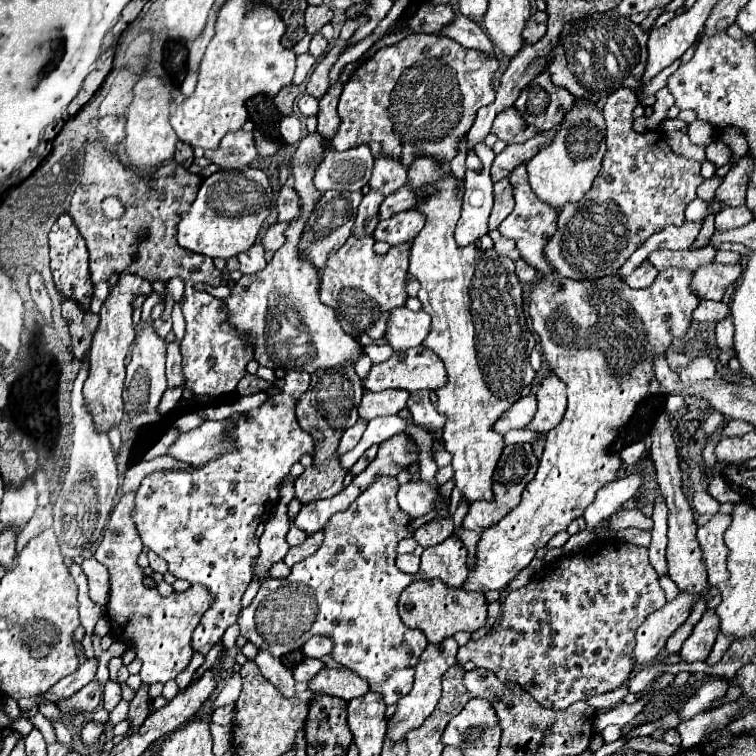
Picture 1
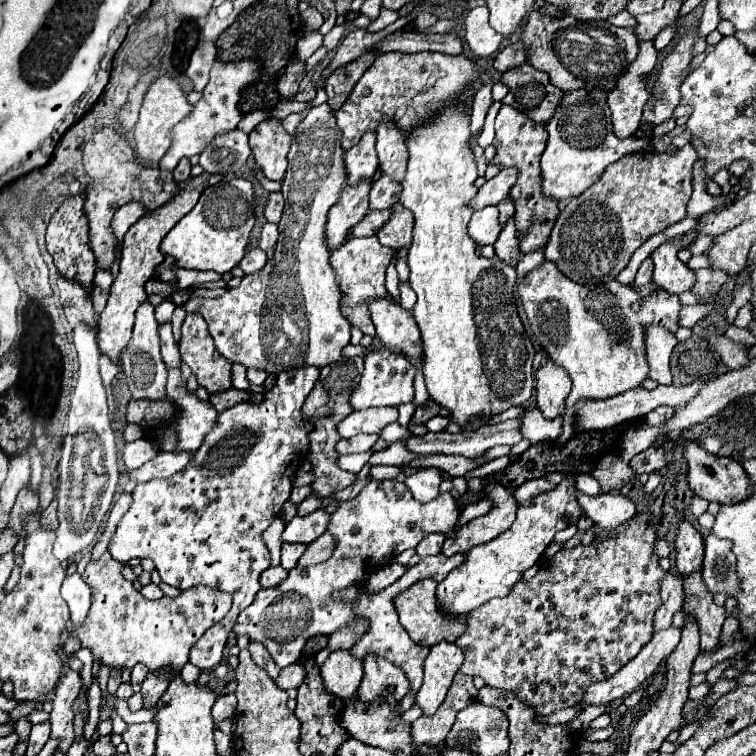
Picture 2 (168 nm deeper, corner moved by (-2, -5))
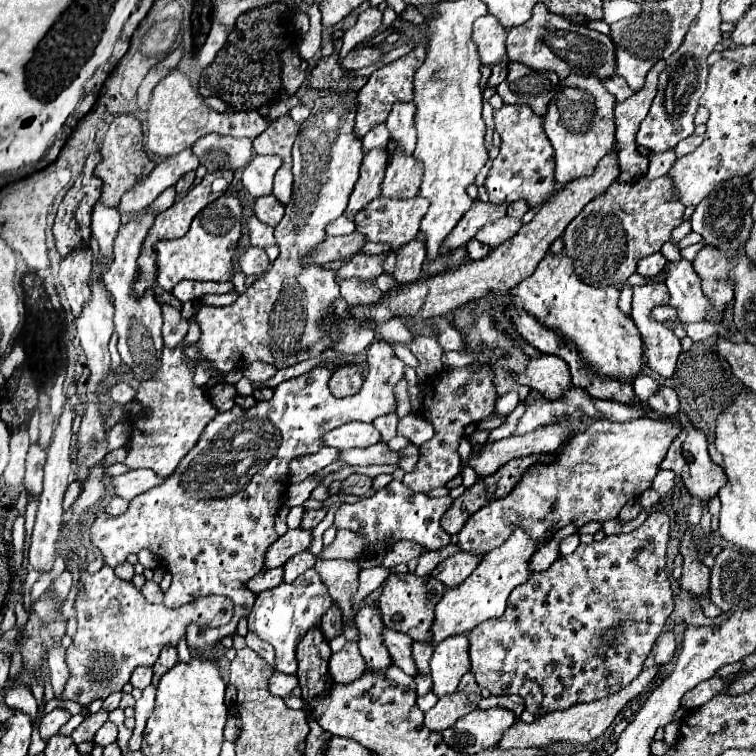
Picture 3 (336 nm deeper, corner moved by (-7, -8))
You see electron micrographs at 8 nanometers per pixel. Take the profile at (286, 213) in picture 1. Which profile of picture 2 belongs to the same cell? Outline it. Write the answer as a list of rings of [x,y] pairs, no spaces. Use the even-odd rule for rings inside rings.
[[[271,193],[269,195],[269,203],[265,205],[265,217],[267,217],[267,221],[279,223],[279,219],[283,215],[283,205],[285,205],[283,195],[281,193]]]

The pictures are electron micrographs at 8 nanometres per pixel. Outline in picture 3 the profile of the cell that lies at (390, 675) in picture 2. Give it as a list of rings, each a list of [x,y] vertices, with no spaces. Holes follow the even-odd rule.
[[[374,602],[358,608],[356,626],[358,626],[358,634],[360,634],[360,640],[358,640],[360,652],[366,660],[368,670],[378,672],[382,668],[388,668],[392,664],[392,658],[390,658],[390,652],[382,638],[384,624],[382,624],[382,616]]]

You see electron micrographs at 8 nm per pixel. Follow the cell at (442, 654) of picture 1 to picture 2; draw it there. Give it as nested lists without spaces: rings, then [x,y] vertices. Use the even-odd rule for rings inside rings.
[[[441,641],[431,647],[425,659],[425,681],[415,697],[415,703],[423,707],[423,715],[435,715],[443,703],[453,675],[463,663],[463,651],[455,643]]]

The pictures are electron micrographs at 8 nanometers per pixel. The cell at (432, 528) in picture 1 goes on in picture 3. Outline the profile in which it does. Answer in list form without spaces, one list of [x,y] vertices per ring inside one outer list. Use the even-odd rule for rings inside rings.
[[[448,544],[446,548],[440,548],[440,550],[430,550],[430,552],[426,552],[426,554],[422,554],[420,556],[420,560],[418,560],[418,568],[416,568],[416,576],[428,576],[442,560],[446,560],[446,558],[450,558],[452,554],[456,554],[458,552],[458,546],[454,546],[454,544]]]

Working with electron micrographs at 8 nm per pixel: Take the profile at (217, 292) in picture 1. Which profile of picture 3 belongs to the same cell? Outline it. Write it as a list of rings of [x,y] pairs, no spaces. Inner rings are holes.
[[[220,196],[210,206],[206,206],[192,222],[188,234],[184,234],[178,240],[158,240],[154,244],[156,252],[156,282],[166,292],[172,292],[172,288],[182,280],[230,280],[234,274],[232,268],[232,256],[236,252],[236,244],[242,234],[242,204],[234,196]]]

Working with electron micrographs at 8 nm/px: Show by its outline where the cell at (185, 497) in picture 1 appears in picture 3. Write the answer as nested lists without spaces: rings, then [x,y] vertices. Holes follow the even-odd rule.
[[[376,340],[368,348],[368,376],[358,394],[354,394],[352,398],[334,398],[328,388],[331,375],[332,371],[326,366],[316,366],[314,370],[298,378],[282,382],[274,390],[272,400],[258,402],[250,410],[234,406],[228,412],[216,414],[214,420],[210,420],[204,432],[200,434],[198,444],[192,448],[190,454],[186,454],[186,458],[182,458],[182,462],[170,478],[166,478],[160,486],[154,486],[148,492],[136,496],[122,516],[100,514],[90,528],[90,542],[102,552],[104,562],[110,564],[110,568],[126,562],[128,554],[138,554],[142,548],[148,548],[154,554],[154,558],[174,578],[172,586],[164,592],[166,608],[180,608],[210,594],[226,596],[234,602],[234,616],[230,624],[220,628],[208,628],[198,624],[188,626],[186,638],[190,654],[194,656],[210,650],[224,636],[232,636],[236,632],[238,620],[250,614],[254,594],[246,590],[244,582],[262,570],[264,554],[270,548],[270,544],[278,538],[274,530],[274,516],[284,504],[284,492],[288,486],[288,462],[292,458],[300,458],[320,450],[322,434],[330,432],[332,428],[338,428],[346,422],[372,422],[374,418],[392,412],[396,408],[394,384],[398,384],[398,380],[404,378],[404,362],[394,356],[394,350],[388,342]]]

